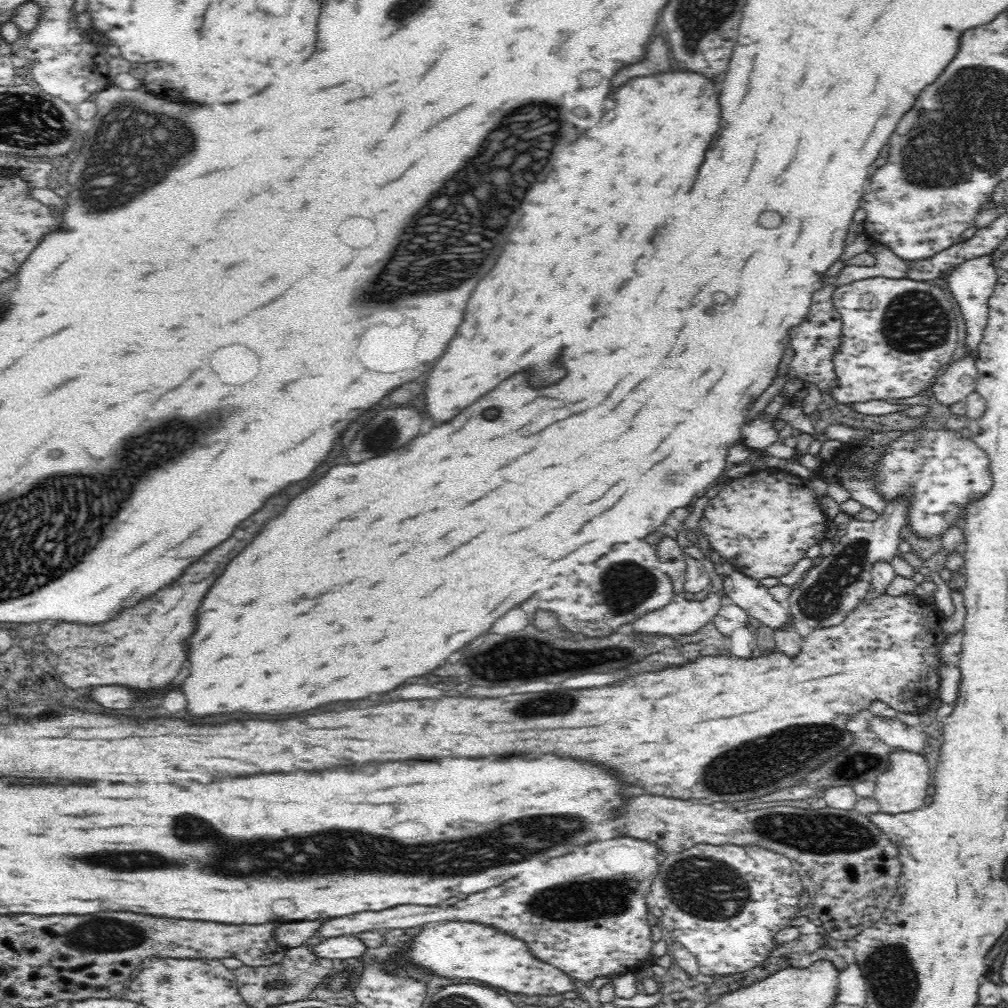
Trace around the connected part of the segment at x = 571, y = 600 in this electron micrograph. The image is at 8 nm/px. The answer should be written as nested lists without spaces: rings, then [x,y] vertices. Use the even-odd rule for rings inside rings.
[[[644,540],[616,544],[602,558],[580,564],[574,574],[556,576],[556,584],[552,588],[538,588],[530,598],[520,602],[520,608],[528,612],[528,625],[532,624],[534,612],[550,610],[562,624],[563,631],[580,632],[590,638],[605,637],[644,613],[670,604],[676,592],[672,579],[661,565],[655,546]]]

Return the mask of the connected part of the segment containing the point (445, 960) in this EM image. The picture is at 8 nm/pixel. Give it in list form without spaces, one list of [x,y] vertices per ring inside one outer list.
[[[472,922],[424,923],[422,930],[416,932],[412,940],[404,942],[392,950],[392,954],[382,958],[380,966],[390,975],[399,975],[402,968],[412,966],[418,970],[428,970],[428,974],[440,978],[476,978],[480,982],[525,995],[556,996],[569,991],[578,992],[572,978],[533,958],[521,940]]]

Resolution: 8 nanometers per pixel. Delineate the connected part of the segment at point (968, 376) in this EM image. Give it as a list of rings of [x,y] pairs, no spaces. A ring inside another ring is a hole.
[[[976,352],[942,368],[942,373],[939,373],[931,384],[931,390],[940,404],[952,406],[956,402],[964,401],[968,394],[976,392],[974,360]]]

